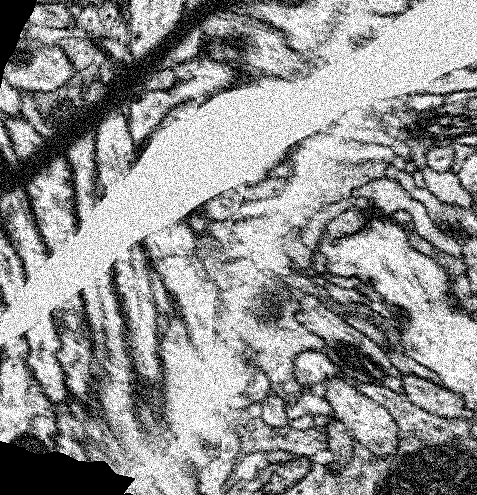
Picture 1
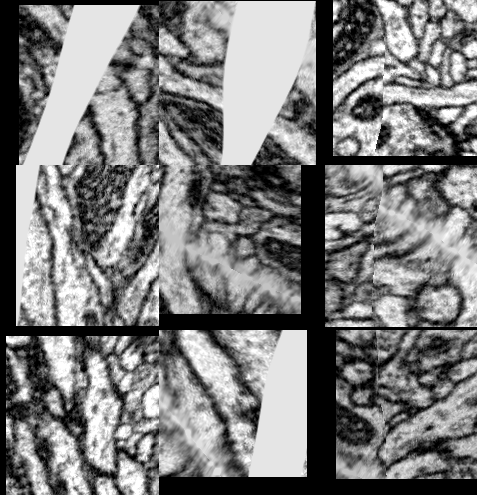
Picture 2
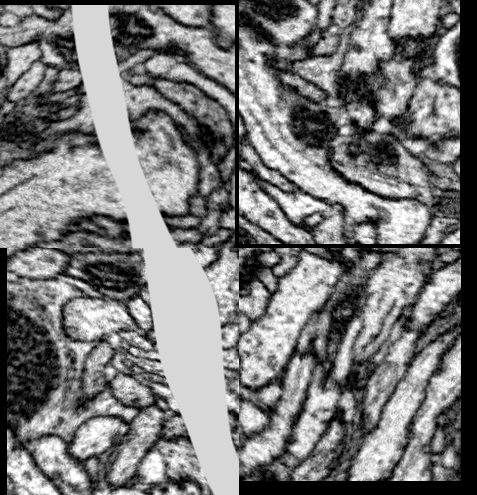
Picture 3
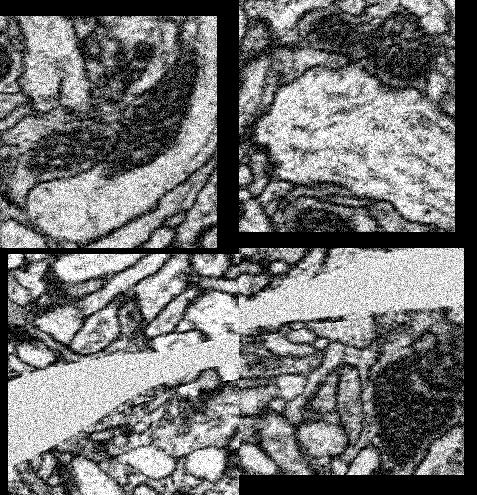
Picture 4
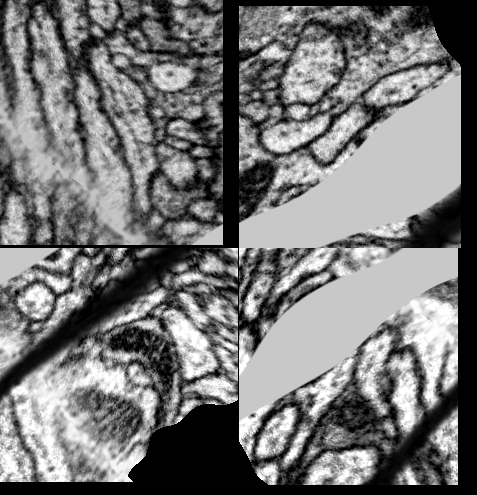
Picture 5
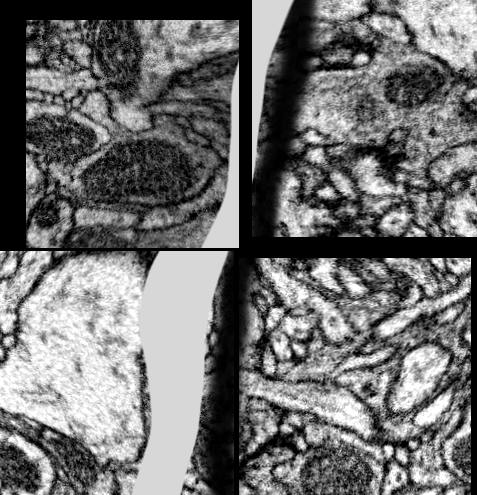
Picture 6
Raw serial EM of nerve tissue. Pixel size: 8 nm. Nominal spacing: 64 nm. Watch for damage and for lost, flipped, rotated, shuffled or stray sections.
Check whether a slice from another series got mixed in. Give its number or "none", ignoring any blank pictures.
6

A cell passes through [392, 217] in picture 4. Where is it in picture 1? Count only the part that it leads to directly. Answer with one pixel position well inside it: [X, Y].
[435, 400]

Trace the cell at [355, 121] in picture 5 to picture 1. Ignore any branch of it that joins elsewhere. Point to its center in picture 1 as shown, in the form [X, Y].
[350, 351]

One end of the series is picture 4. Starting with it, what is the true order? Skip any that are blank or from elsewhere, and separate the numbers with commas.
4, 3, 1, 5, 2

